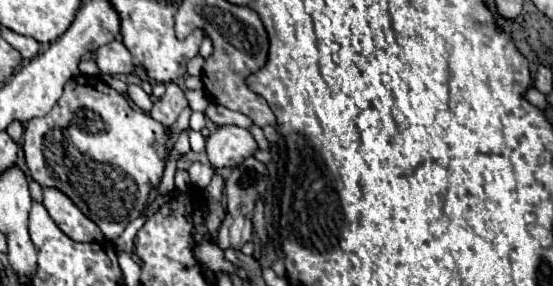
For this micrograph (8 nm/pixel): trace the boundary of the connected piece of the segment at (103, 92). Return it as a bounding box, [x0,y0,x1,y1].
[24,75,168,239]

